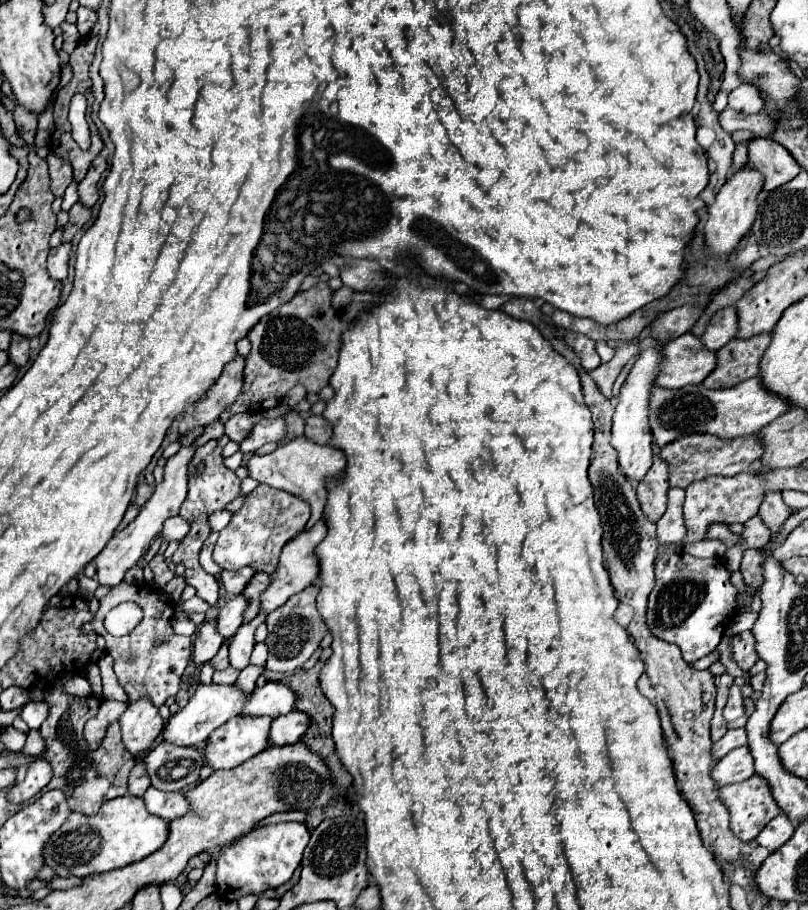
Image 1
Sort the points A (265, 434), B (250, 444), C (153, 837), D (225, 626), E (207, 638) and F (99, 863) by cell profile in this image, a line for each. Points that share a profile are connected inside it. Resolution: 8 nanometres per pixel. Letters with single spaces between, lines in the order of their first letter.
A B
C F
D
E

